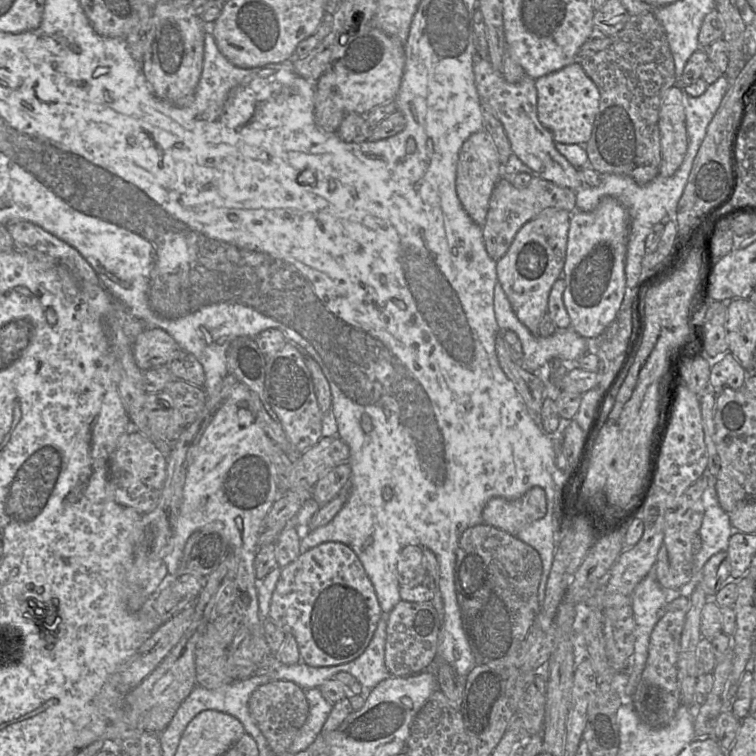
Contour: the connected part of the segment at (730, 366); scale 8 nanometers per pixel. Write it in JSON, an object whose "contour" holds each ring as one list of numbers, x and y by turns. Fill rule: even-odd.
{"contour":[[729,352,721,354,721,360,711,368,711,390,717,395,725,388,739,390,747,378,747,371]]}

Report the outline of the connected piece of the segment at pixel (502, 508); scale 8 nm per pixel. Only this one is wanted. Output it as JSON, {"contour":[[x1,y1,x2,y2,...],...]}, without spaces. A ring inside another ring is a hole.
{"contour":[[533,487,519,498,491,498,483,508,482,523,516,536,529,524,542,518,546,511,547,502,544,490,540,487]]}

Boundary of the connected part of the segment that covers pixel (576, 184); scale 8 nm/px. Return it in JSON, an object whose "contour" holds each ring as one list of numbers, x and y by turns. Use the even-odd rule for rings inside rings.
{"contour":[[477,52,473,71,480,103,483,108,489,108,503,125,512,153,542,179,575,192,589,187,585,185,580,170,556,149,551,132,539,121,535,79,525,75,519,82,509,83,500,71,493,68,489,59,481,58]]}

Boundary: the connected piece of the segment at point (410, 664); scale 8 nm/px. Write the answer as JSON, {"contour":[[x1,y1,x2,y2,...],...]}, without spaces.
{"contour":[[400,600,386,615,385,665,394,677,407,677,430,669,436,657,441,617,431,601,417,603]]}

